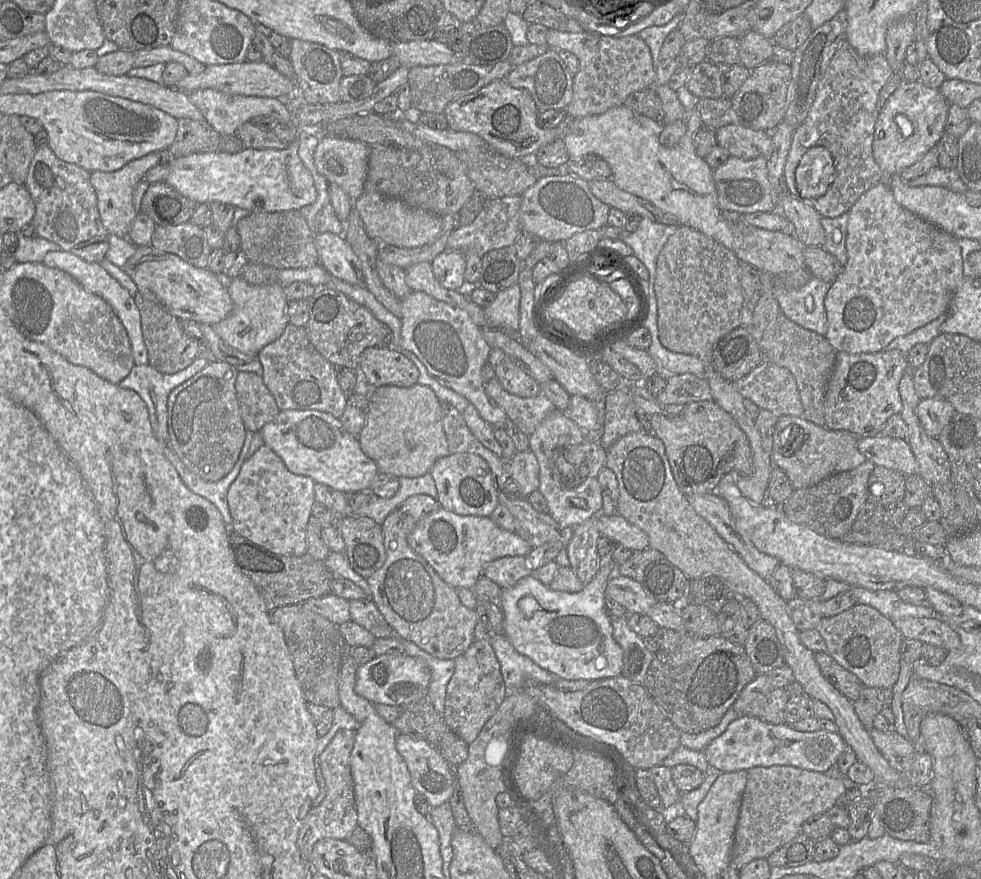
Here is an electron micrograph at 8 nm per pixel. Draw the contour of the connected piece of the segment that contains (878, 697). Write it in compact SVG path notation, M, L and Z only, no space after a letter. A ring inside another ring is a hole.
M863 687L859 698L853 703L854 710L864 727L869 731L873 721L885 703L892 703L892 689Z

